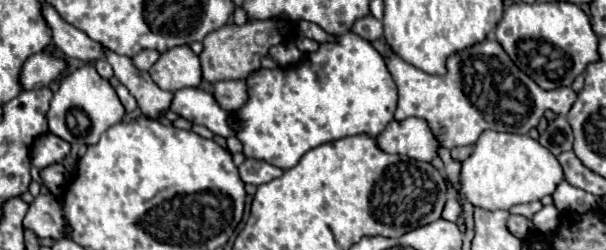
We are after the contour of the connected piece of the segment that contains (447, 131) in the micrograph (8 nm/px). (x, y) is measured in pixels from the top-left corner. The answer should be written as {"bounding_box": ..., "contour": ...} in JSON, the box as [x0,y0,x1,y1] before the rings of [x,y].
{"bounding_box":[374,38,576,150],"contour":[[[494,38],[452,54],[444,76],[430,76],[410,64],[404,64],[404,60],[396,60],[396,56],[384,48],[384,40],[376,40],[374,46],[388,58],[388,70],[398,86],[398,108],[394,118],[404,120],[416,116],[426,120],[436,140],[448,150],[454,146],[474,144],[484,130],[528,134],[538,126],[546,110],[566,116],[572,108],[572,100],[576,100],[576,92],[568,86],[542,90],[508,58]]]}

